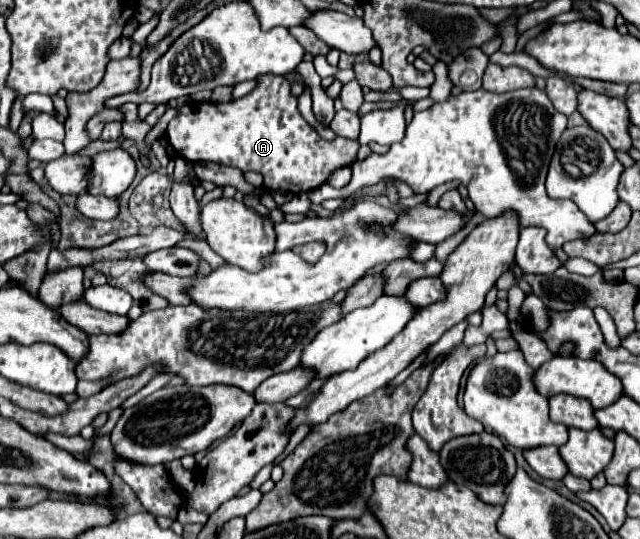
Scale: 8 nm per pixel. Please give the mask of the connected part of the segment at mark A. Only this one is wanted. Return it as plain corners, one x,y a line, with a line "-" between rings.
276,74
258,76
256,88
240,100
226,104
182,104
178,116
174,116
166,128
166,140
172,144
176,154
188,162
210,160
240,168
242,172
254,170
264,176
266,190
286,190
292,194
318,188
326,182
332,170
352,166
358,152
356,140
336,138
328,142
320,138
302,118
298,98
290,92
290,80

